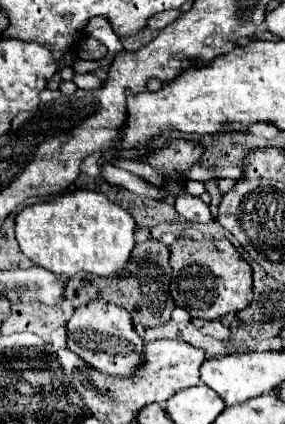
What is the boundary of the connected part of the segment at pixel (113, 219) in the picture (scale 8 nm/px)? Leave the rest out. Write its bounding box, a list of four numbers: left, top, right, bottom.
[16,190,134,278]

